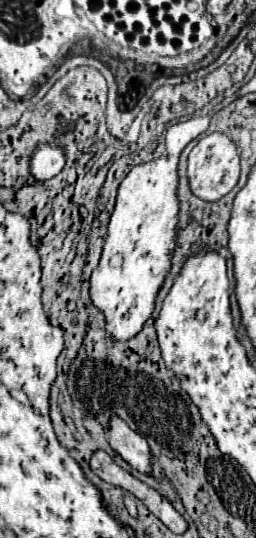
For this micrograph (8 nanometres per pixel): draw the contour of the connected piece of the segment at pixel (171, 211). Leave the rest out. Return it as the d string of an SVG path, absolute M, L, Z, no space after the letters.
M209 115L191 117L171 125L165 135L165 155L151 163L135 165L119 185L117 205L109 221L103 255L89 277L91 301L99 311L103 311L105 329L115 341L127 341L135 337L143 329L143 323L151 317L155 295L171 267L169 253L175 247L175 227L179 221L179 155L185 145L205 133L207 127Z

